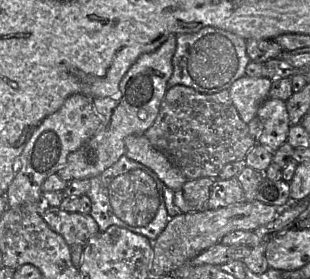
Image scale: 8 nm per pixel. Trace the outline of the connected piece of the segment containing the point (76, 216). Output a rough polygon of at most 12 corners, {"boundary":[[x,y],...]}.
{"boundary":[[41,207],[66,243],[85,245],[99,232],[89,214]]}

